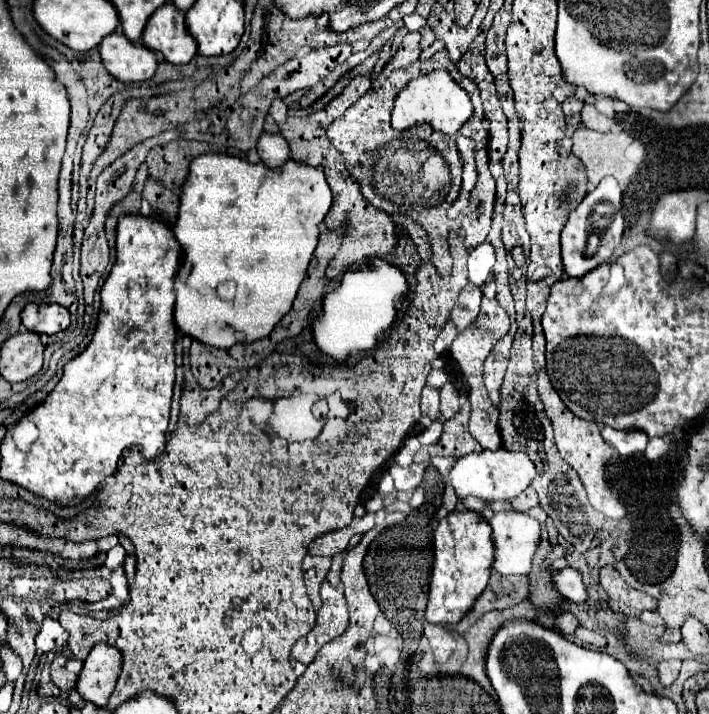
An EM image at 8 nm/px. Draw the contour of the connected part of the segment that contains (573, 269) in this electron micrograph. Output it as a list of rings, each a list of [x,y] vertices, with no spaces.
[[[614,178],[602,180],[592,192],[584,196],[584,200],[570,212],[570,218],[562,230],[562,262],[564,272],[568,276],[580,278],[606,262],[616,246],[620,244],[624,232],[624,216],[622,216],[622,188]]]

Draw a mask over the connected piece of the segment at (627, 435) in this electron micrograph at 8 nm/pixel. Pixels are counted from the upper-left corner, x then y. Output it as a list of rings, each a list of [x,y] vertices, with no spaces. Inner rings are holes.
[[[610,426],[602,428],[604,440],[608,440],[622,456],[630,456],[636,452],[644,452],[648,444],[648,436],[640,430],[614,430]]]

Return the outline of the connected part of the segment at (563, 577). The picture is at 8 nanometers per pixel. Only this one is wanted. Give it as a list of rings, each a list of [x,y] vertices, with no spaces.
[[[564,568],[560,570],[558,574],[552,576],[552,582],[558,590],[558,594],[570,602],[584,602],[586,600],[586,590],[584,590],[584,584],[582,584],[582,576],[578,570],[572,570],[572,568]]]

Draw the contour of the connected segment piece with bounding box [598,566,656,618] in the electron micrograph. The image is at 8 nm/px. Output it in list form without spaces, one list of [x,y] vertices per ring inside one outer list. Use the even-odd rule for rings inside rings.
[[[604,566],[600,570],[598,582],[608,594],[608,606],[612,612],[638,618],[644,610],[656,610],[656,600],[640,590],[630,588],[612,566]]]

